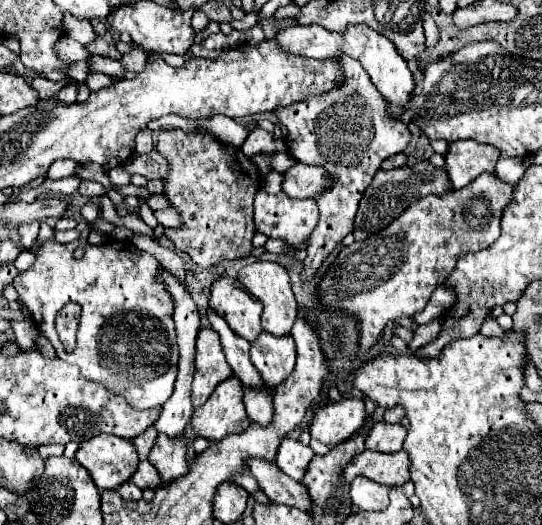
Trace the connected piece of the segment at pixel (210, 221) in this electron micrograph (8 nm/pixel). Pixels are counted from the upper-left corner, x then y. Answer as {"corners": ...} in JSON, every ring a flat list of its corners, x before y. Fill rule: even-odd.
{"corners":[[168,129,158,135,156,149,168,159,170,175,166,179,164,193,172,201,172,207,182,215,180,229,166,229,164,235,174,241,176,249,186,251,200,267,212,267,224,259,240,259,252,253,252,203,260,189,260,173,252,159,242,155,238,147,224,145,212,139,198,139,194,133,182,129]]}

